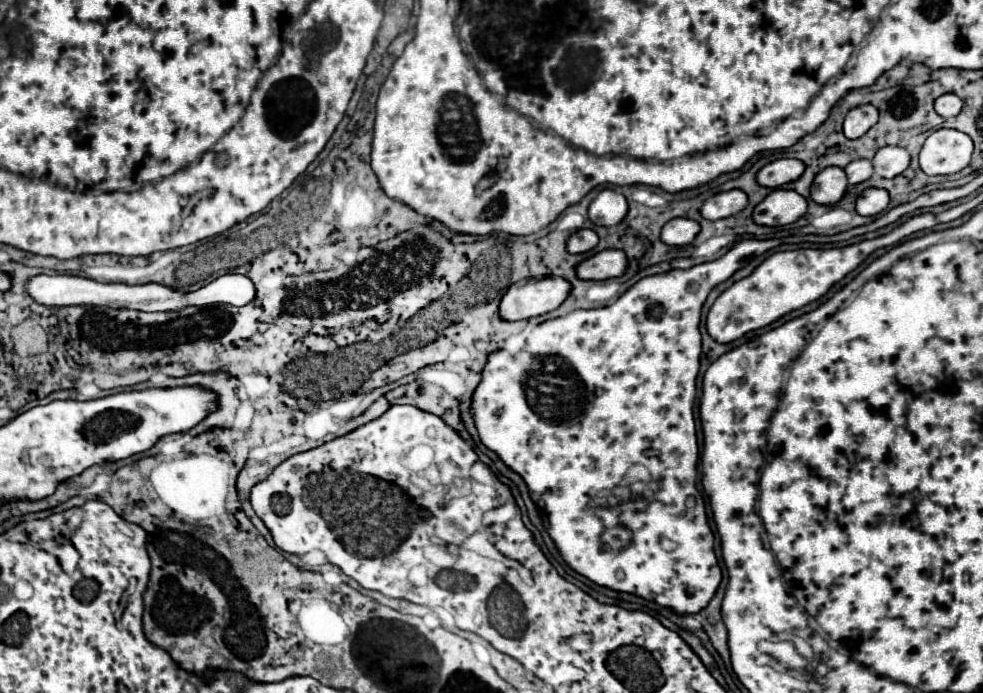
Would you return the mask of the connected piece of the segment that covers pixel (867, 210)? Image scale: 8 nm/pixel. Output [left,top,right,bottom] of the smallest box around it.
[855,189,889,215]

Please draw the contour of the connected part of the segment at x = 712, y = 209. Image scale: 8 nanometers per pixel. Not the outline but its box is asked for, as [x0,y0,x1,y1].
[701,189,747,221]

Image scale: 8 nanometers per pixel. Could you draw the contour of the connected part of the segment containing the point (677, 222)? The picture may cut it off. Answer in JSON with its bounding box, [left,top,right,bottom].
[661,217,699,247]

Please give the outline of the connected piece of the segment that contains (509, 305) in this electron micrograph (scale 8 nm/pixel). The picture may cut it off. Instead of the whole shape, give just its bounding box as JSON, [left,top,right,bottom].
[499,277,571,321]

